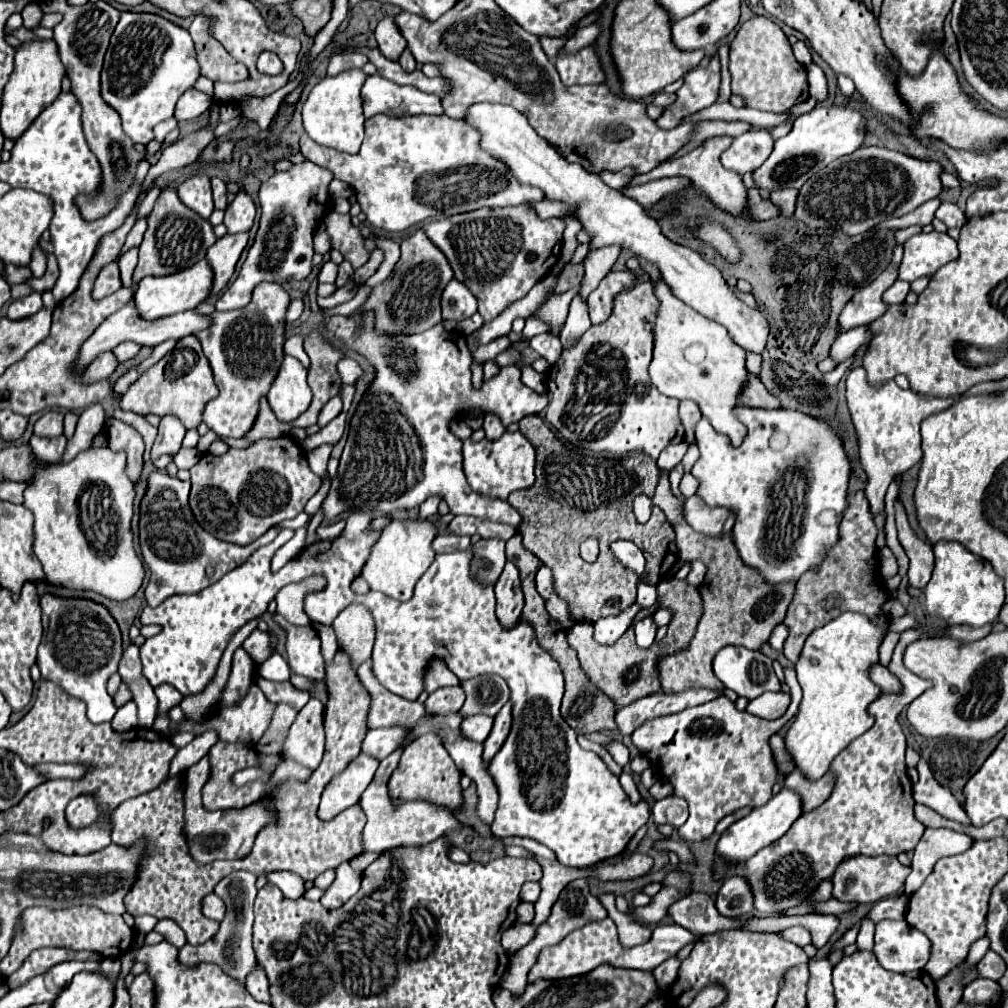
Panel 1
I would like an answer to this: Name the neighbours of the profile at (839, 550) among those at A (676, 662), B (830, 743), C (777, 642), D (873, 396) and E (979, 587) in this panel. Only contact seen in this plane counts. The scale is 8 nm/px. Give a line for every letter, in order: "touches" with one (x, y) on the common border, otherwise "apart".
A: touches (791, 601)
B: touches (843, 613)
C: touches (786, 636)
D: touches (868, 504)
E: apart

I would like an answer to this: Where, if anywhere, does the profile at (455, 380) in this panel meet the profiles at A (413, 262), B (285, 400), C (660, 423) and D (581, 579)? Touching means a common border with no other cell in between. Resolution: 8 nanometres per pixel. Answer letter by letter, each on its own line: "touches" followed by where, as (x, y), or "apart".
A: touches (392, 334)
B: apart
C: touches (547, 400)
D: touches (517, 512)

